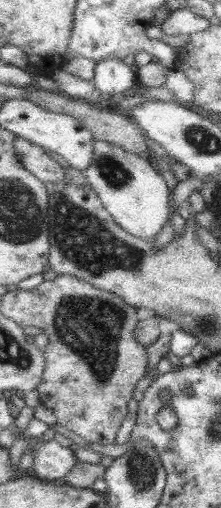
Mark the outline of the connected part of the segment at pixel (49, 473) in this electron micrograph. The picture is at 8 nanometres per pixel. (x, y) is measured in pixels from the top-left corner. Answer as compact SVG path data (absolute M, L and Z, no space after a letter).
M41 437L33 438L27 449L34 449L35 464L31 474L47 481L63 482L78 464L75 451L57 437L49 442L41 442Z

